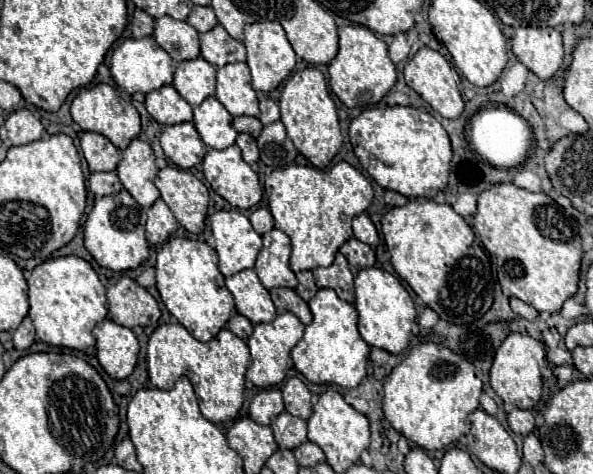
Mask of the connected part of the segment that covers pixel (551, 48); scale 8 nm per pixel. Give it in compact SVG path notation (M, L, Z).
M519 26L511 50L539 80L549 80L563 64L563 40L555 28Z

